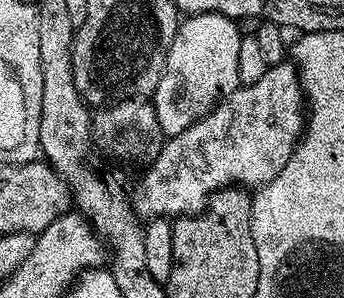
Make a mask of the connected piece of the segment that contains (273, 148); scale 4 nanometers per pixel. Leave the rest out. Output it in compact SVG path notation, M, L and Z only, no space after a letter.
M291 63L267 65L266 68L264 68L261 79L257 79L257 83L240 85L239 88L234 89L228 97L223 98L210 113L205 114L197 123L193 123L193 127L181 131L181 135L168 137L164 140L163 150L159 152L157 159L146 166L145 172L147 172L147 174L144 175L143 181L136 183L135 190L130 190L129 200L131 202L131 208L135 210L140 218L148 220L174 219L180 216L191 216L204 209L207 206L208 199L211 198L211 194L219 189L258 187L265 183L269 183L279 172L281 172L281 167L285 167L285 163L289 163L293 151L299 145L299 138L303 136L304 132L305 98L303 96L303 85L299 82L299 70Z

